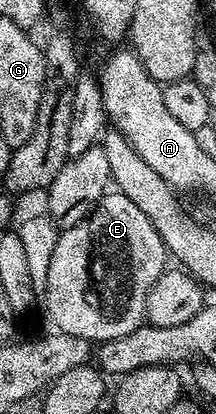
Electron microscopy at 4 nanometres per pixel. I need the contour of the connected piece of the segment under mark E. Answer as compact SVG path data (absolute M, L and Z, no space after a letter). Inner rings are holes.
M109 191L87 217L60 233L42 290L44 309L59 332L78 335L93 343L116 341L145 324L146 295L150 295L150 287L164 274L168 260L168 251L154 223L150 223L126 195Z

